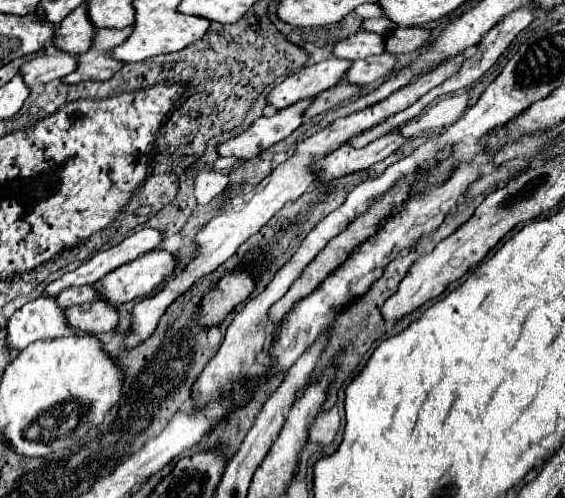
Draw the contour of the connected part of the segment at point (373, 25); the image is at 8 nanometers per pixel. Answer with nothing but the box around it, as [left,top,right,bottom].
[361,17,397,35]

